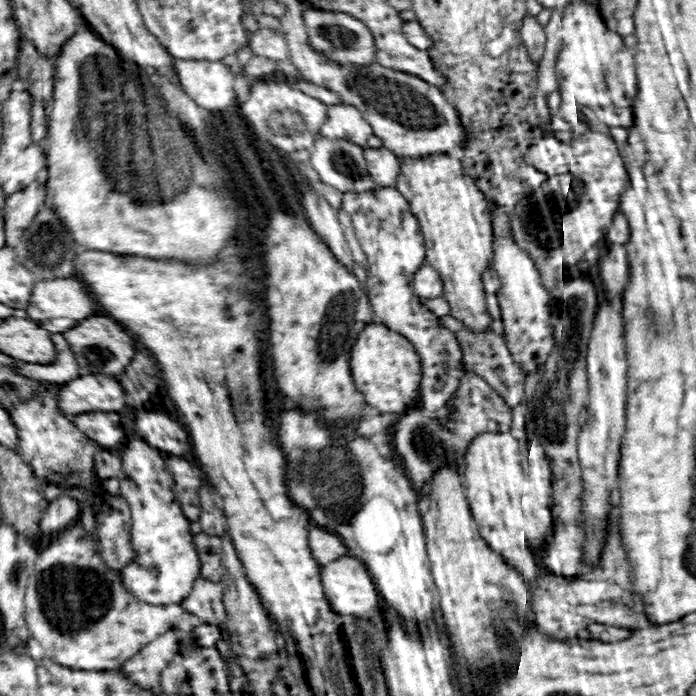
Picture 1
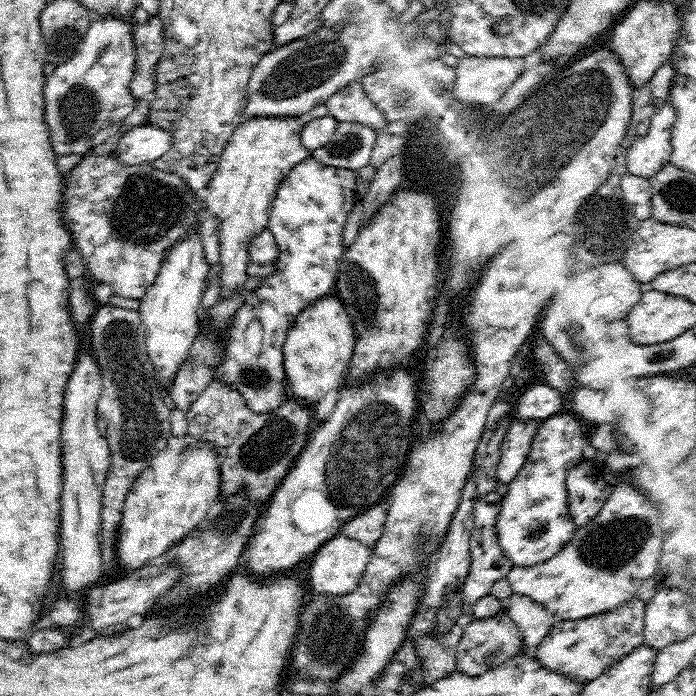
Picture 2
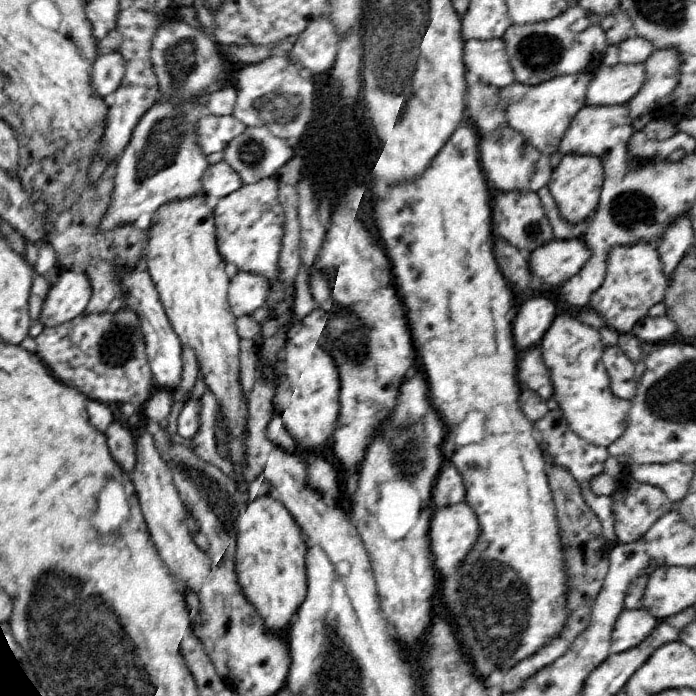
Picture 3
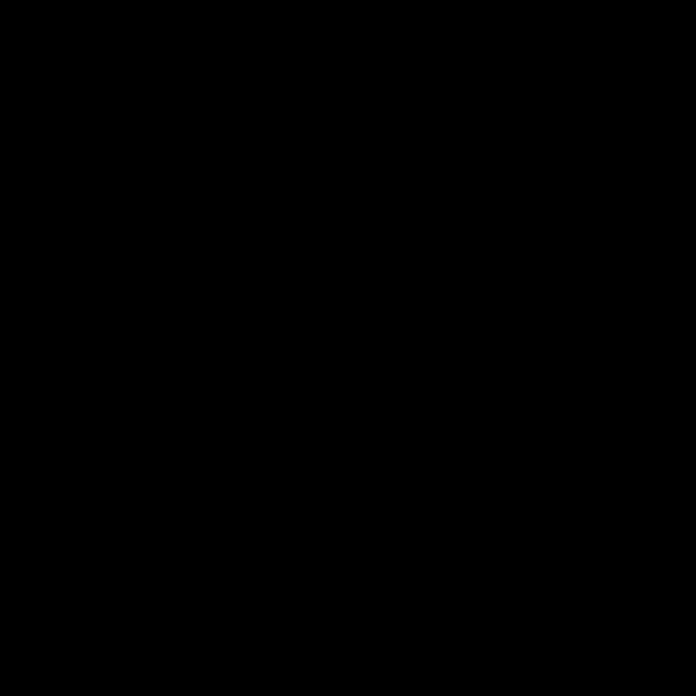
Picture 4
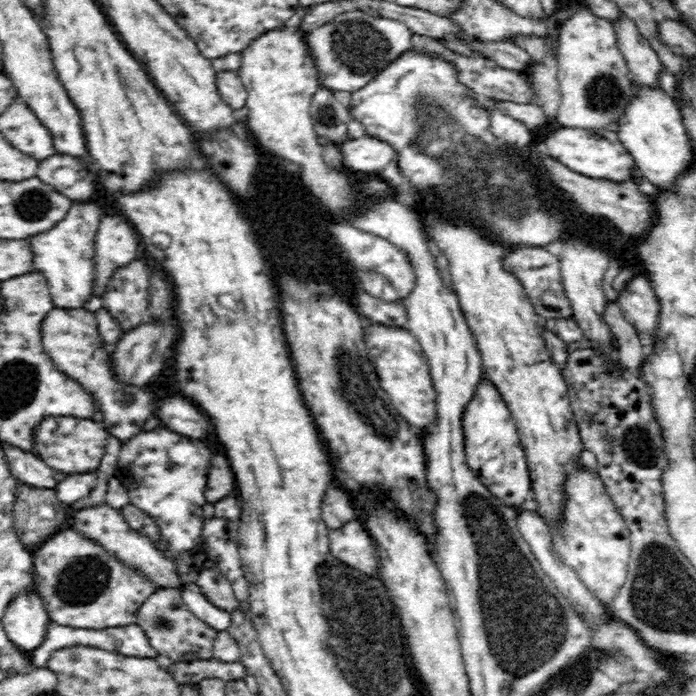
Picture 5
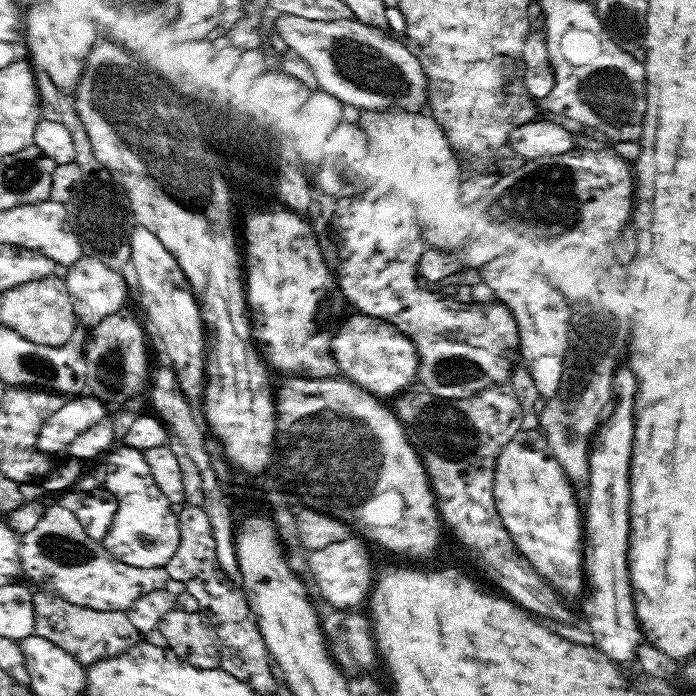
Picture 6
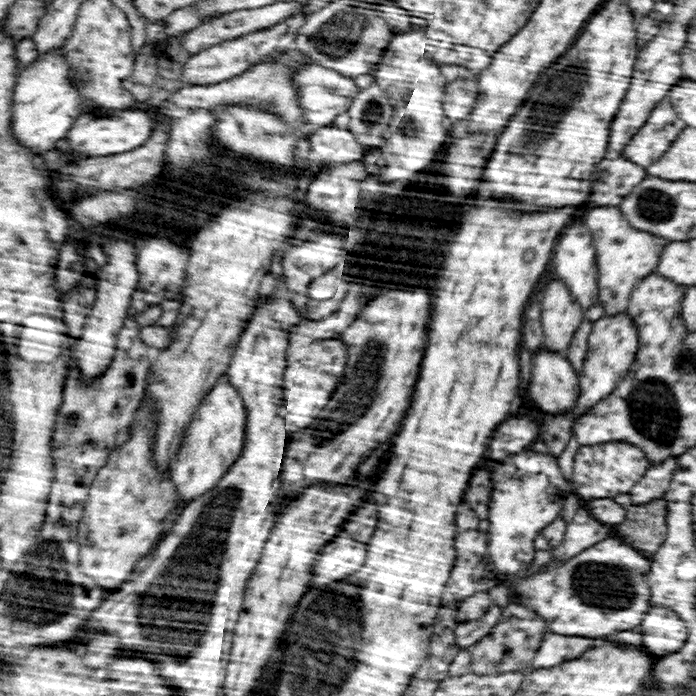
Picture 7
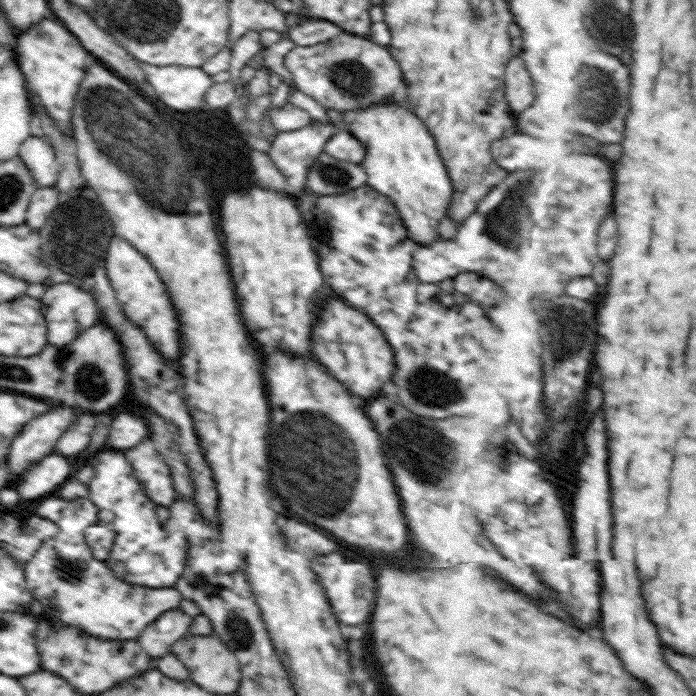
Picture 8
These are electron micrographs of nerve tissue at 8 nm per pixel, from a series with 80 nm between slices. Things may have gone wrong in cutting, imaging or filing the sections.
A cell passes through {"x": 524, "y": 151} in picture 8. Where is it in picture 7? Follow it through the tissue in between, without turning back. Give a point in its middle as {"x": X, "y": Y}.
{"x": 92, "y": 136}

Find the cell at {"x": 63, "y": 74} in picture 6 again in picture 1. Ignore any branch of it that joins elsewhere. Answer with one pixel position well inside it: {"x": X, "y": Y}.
{"x": 41, "y": 7}

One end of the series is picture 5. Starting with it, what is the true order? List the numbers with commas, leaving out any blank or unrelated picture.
5, 7, 3, 1, 2, 6, 8

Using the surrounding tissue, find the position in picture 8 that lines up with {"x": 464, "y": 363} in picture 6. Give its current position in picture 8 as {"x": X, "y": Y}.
{"x": 441, "y": 378}

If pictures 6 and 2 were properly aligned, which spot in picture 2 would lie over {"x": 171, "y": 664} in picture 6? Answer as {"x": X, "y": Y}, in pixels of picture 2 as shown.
{"x": 504, "y": 676}

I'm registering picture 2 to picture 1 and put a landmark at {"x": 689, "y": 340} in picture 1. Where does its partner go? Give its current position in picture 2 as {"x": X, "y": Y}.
{"x": 1, "y": 366}

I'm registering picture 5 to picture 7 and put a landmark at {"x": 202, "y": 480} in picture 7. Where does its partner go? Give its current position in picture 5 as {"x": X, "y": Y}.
{"x": 506, "y": 495}

